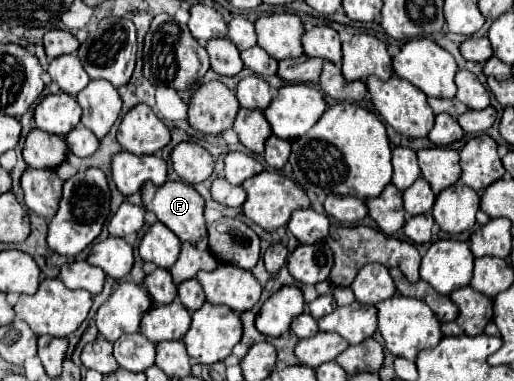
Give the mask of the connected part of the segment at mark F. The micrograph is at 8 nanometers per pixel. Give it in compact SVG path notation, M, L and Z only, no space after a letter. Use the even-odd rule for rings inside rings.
M167 180L163 186L155 186L153 182L145 182L143 188L141 188L141 196L143 196L145 210L155 212L159 222L163 222L173 234L177 234L177 238L181 242L199 244L203 240L203 236L207 236L207 232L203 230L203 222L205 222L205 218L203 218L203 198L191 184Z

